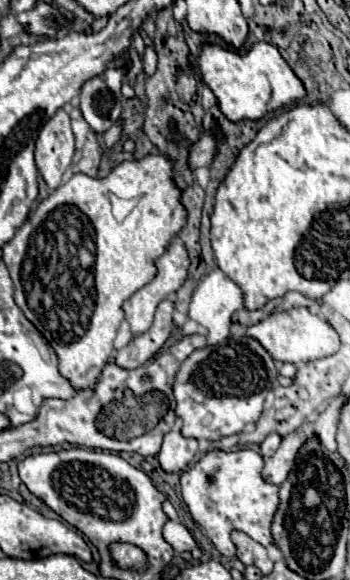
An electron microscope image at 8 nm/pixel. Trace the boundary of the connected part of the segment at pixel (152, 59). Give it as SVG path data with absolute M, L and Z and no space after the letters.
M146 48L144 52L144 74L146 76L152 76L156 72L156 62L158 62L156 52L152 48Z

